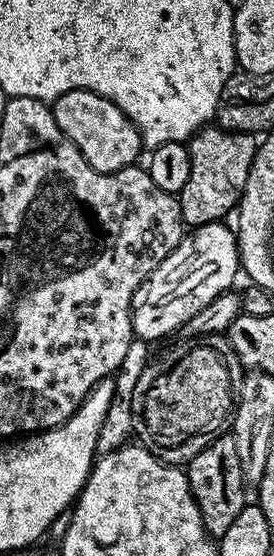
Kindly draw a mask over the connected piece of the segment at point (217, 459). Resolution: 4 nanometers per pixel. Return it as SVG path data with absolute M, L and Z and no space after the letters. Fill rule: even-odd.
M227 431L222 436L212 439L200 455L188 462L184 469L190 490L200 511L200 519L206 528L206 536L210 539L221 539L224 531L232 527L236 515L248 504L248 486L244 479L244 471L240 471L240 455L236 451L236 439L233 432Z

